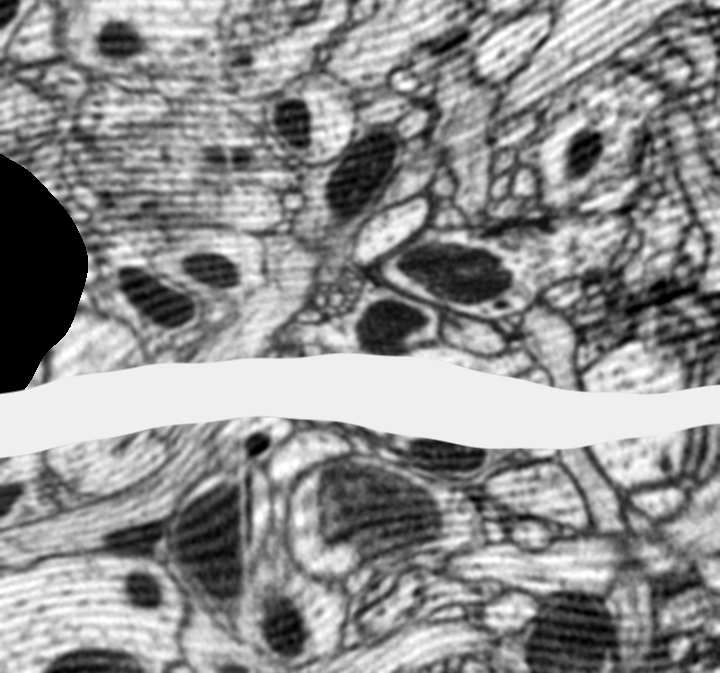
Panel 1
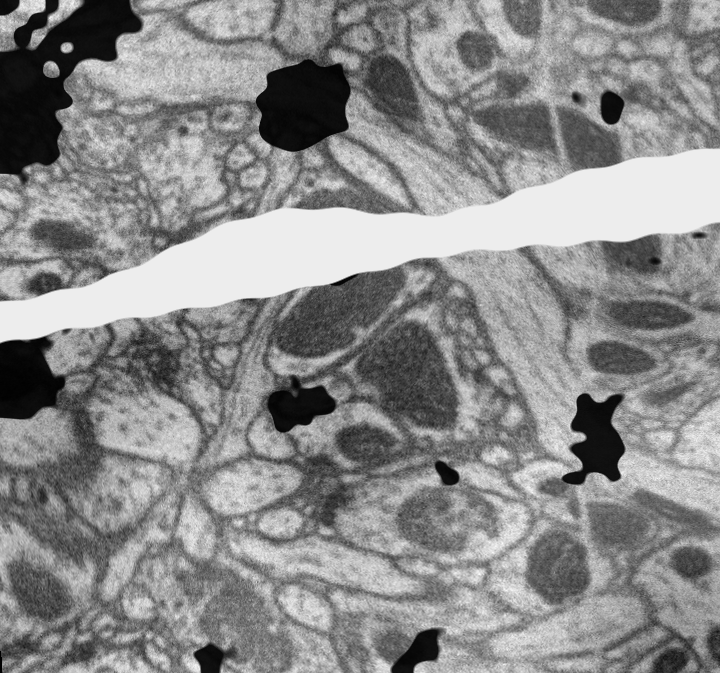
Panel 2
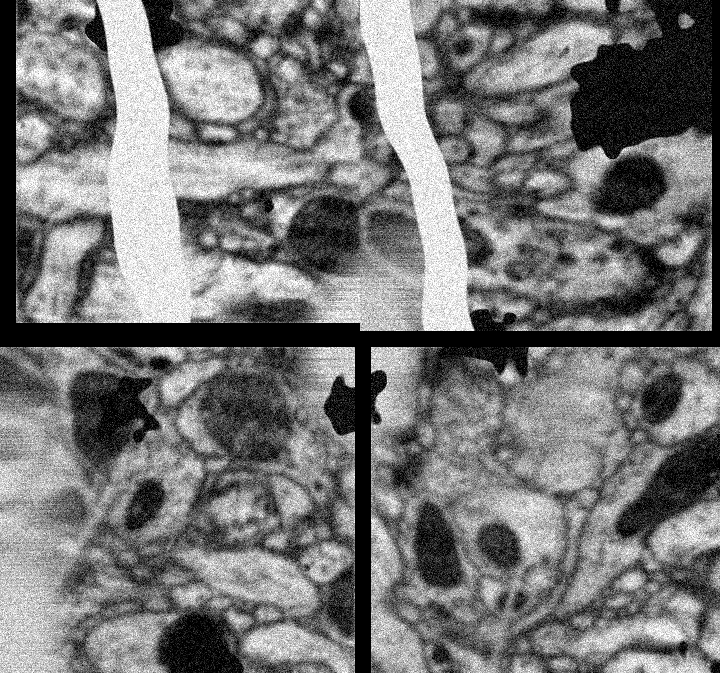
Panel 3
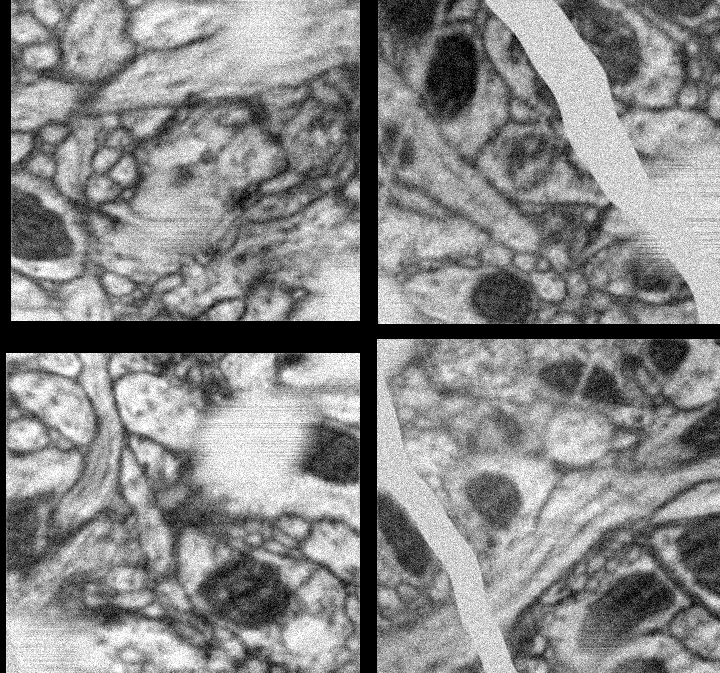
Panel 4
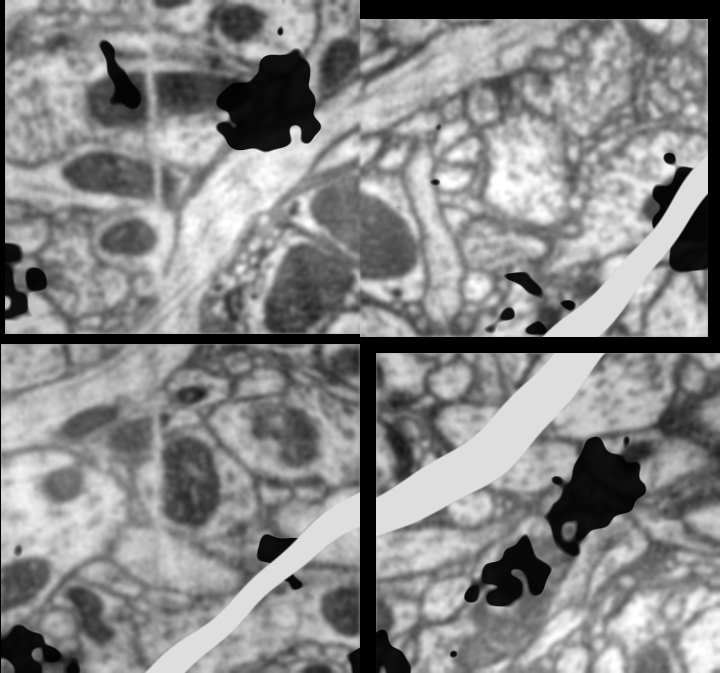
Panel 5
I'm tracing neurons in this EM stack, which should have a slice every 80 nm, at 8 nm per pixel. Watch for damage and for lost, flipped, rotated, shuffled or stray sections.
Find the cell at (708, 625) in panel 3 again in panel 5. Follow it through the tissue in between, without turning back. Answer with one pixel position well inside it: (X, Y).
(393, 332)

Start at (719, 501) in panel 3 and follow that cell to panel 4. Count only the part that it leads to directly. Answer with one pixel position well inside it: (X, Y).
(713, 498)

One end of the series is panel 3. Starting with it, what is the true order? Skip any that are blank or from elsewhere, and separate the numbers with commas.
3, 1, 4, 2, 5

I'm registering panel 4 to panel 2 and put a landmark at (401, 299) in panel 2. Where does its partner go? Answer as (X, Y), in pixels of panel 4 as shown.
(664, 553)

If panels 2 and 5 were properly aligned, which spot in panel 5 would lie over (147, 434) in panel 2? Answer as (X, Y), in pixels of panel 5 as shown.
(598, 416)

